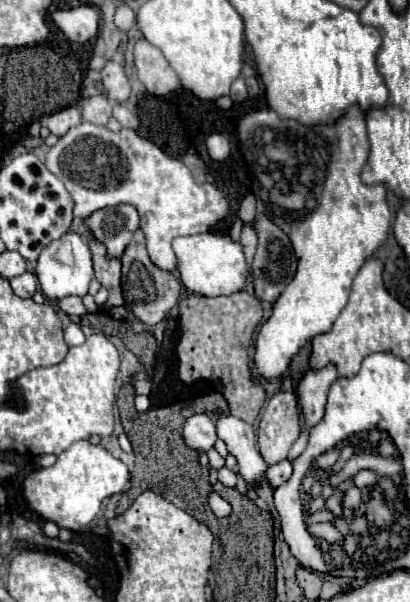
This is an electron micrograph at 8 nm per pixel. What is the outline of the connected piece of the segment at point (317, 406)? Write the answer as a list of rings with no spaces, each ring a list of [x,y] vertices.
[[[333,364],[321,368],[321,370],[307,370],[297,386],[297,400],[301,404],[301,416],[303,416],[303,432],[297,438],[297,442],[289,450],[289,460],[295,460],[307,446],[307,432],[313,428],[325,412],[325,400],[327,390],[337,378],[337,368]]]

